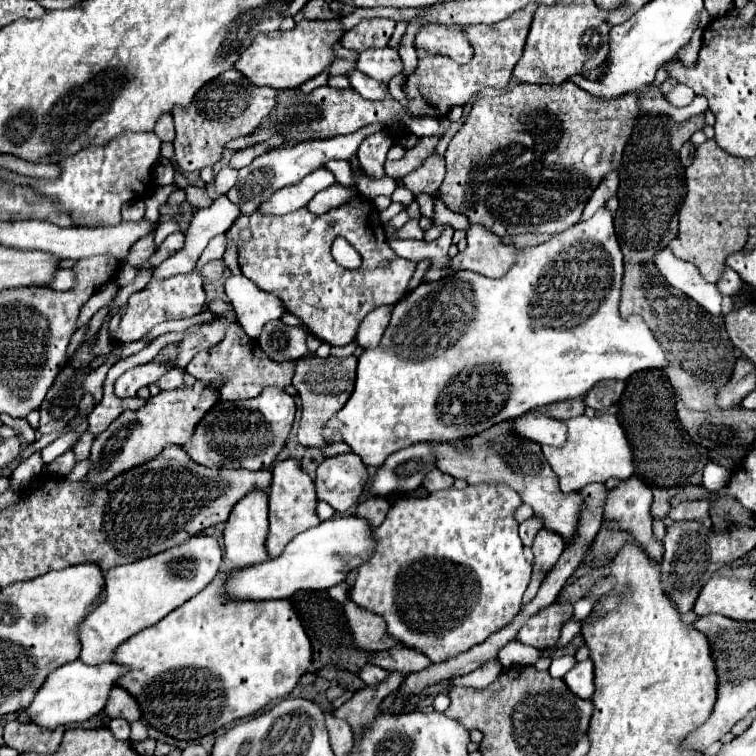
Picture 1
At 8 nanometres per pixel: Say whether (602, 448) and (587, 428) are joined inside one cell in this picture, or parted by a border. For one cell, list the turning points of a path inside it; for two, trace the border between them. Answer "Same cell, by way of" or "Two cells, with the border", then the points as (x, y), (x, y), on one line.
Same cell, by way of (592, 438)

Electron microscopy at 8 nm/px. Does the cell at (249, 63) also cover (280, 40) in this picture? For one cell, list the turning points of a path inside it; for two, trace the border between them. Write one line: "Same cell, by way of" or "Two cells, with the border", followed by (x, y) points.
Same cell, by way of (265, 61)

